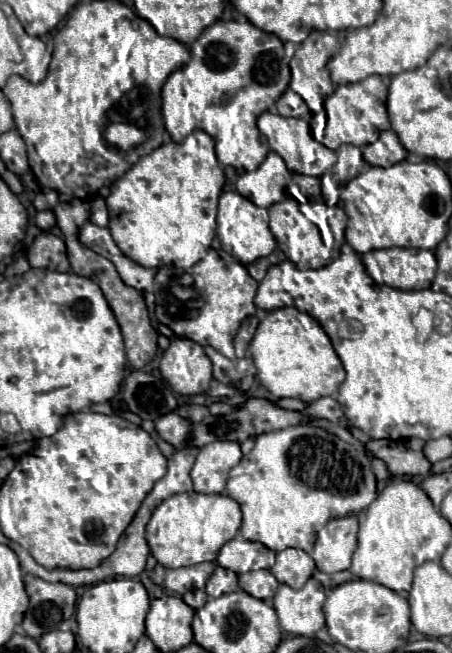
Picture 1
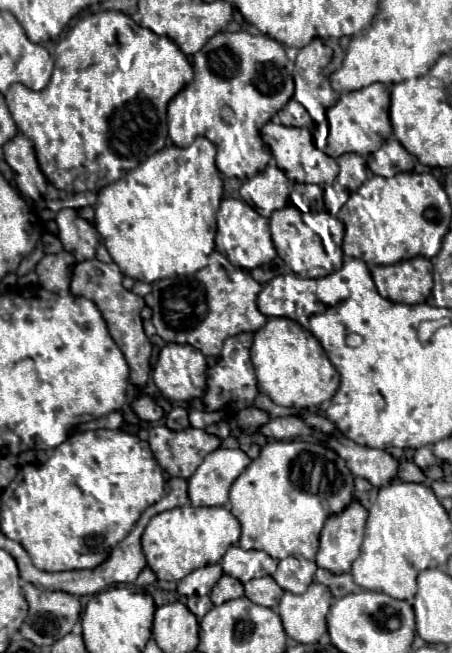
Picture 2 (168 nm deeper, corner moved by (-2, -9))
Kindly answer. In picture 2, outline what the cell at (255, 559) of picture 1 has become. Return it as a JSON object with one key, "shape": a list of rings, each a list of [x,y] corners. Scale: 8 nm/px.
{"shape":[[[232,546],[220,560],[220,566],[222,566],[224,574],[228,574],[244,584],[252,578],[272,576],[276,572],[278,560],[270,558],[266,552],[242,550],[240,546]]]}

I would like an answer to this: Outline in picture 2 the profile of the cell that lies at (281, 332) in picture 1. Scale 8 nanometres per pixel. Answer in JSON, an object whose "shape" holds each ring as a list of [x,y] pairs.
{"shape":[[[268,318],[266,326],[254,334],[250,352],[262,392],[278,406],[316,408],[328,402],[340,386],[340,374],[328,360],[320,342],[290,318]]]}

